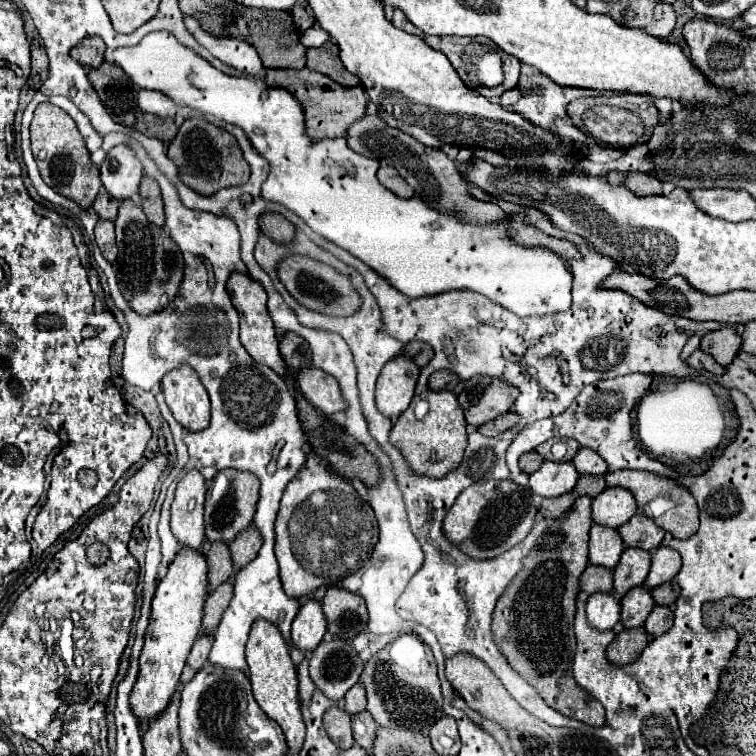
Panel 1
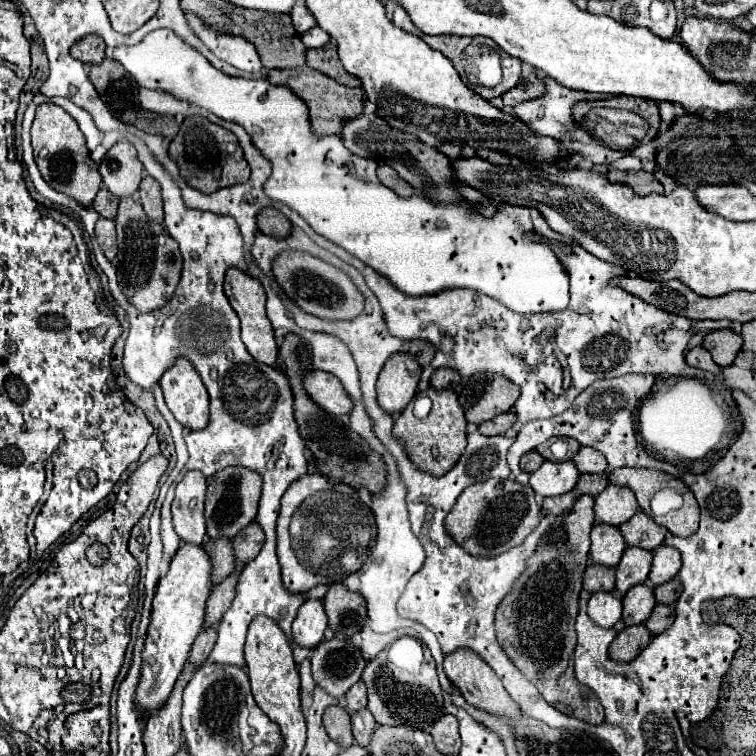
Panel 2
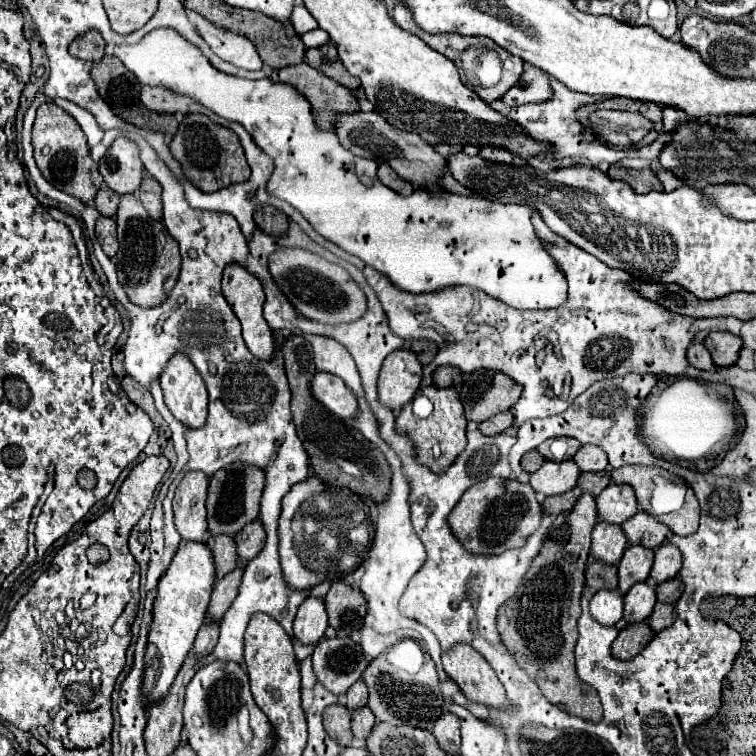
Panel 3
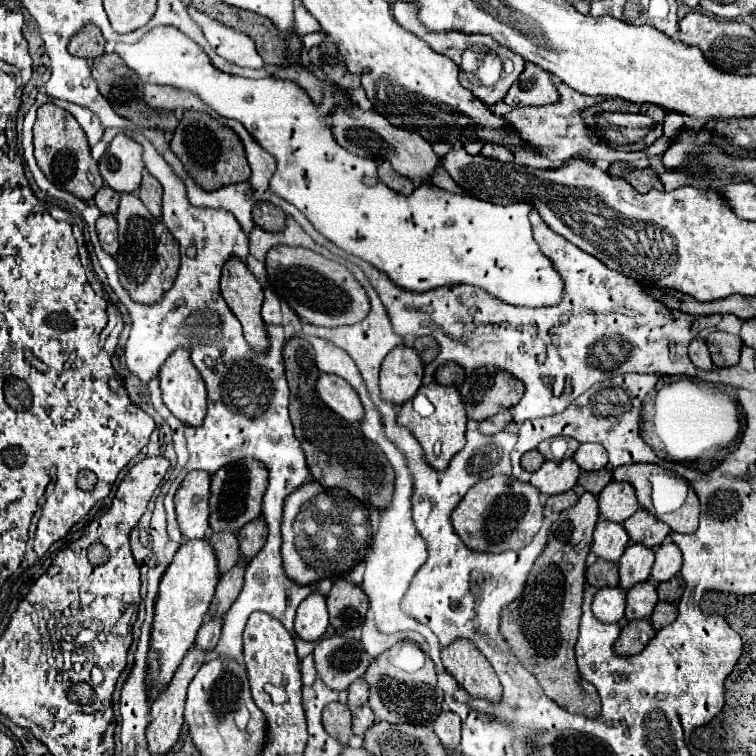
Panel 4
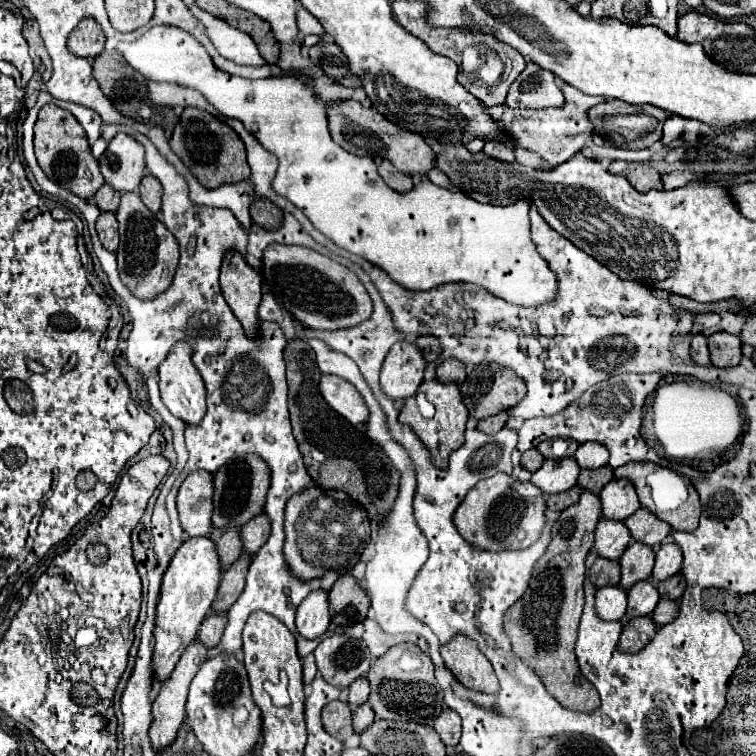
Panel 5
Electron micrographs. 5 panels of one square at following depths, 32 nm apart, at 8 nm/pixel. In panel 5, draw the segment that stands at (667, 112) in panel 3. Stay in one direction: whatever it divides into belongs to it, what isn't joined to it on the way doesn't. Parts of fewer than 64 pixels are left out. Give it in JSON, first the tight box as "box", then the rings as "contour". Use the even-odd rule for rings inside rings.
{"box":[662,116,686,146],"contour":[[[670,116],[664,124],[664,136],[662,136],[662,142],[668,146],[672,144],[674,140],[680,140],[686,132],[686,120],[680,118],[680,116]]]}

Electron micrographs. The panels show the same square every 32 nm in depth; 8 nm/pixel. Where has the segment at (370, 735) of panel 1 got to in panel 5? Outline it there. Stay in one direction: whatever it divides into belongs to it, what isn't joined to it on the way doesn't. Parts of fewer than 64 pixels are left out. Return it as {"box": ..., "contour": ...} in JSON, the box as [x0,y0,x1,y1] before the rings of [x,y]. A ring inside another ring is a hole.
{"box":[354,704,374,732],"contour":[[[360,704],[356,710],[354,710],[354,732],[362,732],[368,724],[374,722],[374,712],[370,708],[370,704]]]}

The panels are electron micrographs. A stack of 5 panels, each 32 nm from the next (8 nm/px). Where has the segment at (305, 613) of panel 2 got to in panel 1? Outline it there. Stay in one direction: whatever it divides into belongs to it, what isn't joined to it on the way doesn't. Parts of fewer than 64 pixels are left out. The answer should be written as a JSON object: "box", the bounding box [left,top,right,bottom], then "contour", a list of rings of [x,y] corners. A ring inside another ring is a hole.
{"box":[292,600,326,652],"contour":[[[306,600],[292,622],[294,646],[304,652],[310,652],[322,642],[324,632],[326,632],[326,620],[322,612],[322,604],[318,600]]]}

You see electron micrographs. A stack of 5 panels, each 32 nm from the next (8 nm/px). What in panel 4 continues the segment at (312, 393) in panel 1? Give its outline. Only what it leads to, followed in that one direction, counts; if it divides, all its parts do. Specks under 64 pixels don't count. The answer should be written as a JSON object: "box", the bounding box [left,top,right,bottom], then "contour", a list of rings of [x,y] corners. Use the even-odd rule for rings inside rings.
{"box":[316,374,364,422],"contour":[[[320,374],[316,382],[316,392],[324,400],[324,404],[328,404],[328,408],[332,408],[344,420],[360,422],[364,418],[364,408],[356,390],[340,376]]]}

